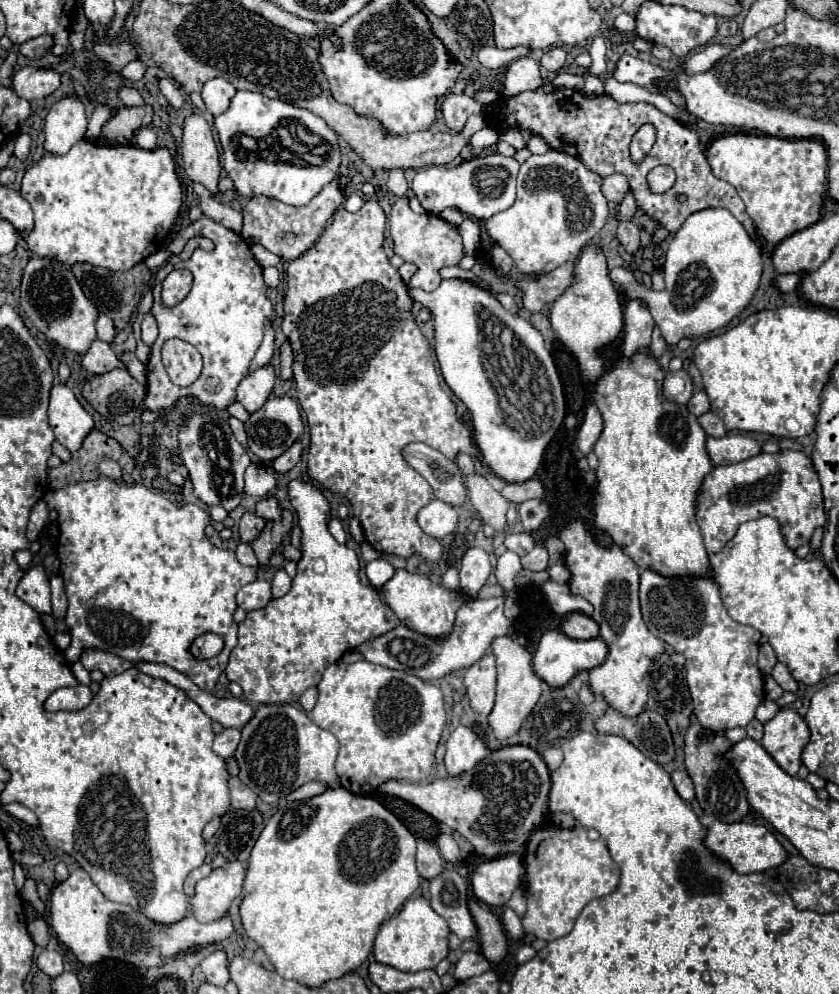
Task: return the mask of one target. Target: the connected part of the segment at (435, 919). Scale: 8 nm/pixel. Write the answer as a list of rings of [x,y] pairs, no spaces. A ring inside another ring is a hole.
[[[410,898],[404,908],[386,920],[374,942],[374,956],[380,964],[394,966],[402,972],[420,972],[428,968],[436,968],[448,956],[448,924],[442,916],[438,916],[426,898]]]

